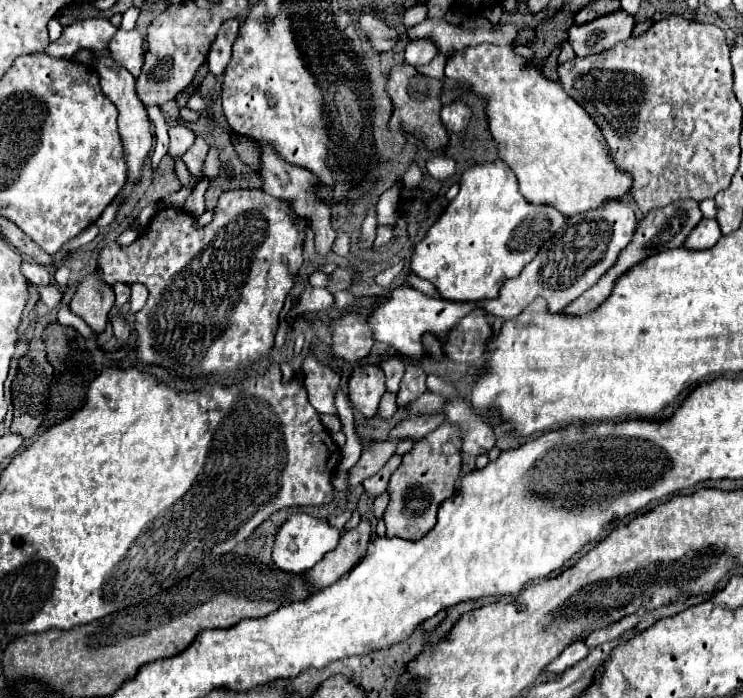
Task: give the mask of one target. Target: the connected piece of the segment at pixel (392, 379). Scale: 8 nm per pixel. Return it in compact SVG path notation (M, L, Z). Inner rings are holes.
M386 359L380 363L384 375L386 375L386 391L388 393L398 393L398 385L404 377L404 361L402 359Z

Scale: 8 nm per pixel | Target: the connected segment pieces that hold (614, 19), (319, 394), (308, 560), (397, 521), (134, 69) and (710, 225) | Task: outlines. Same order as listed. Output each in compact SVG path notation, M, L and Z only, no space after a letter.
M620 9L584 25L572 25L568 29L568 43L572 45L576 57L602 53L606 49L612 49L618 41L628 39L634 25L634 17Z
M308 357L302 365L304 369L304 385L308 391L308 401L318 413L328 413L336 415L336 405L334 405L334 395L340 387L338 373L330 367L320 365L316 359Z
M296 513L288 517L276 531L274 535L274 547L272 547L272 561L276 567L292 573L302 573L314 567L328 551L336 549L340 541L340 531L330 527L324 519L316 519L314 515L308 513Z
M444 421L438 429L420 439L410 453L402 457L402 465L390 477L390 503L384 513L386 535L402 537L410 541L422 539L436 525L438 505L454 493L454 485L460 473L462 431L460 427Z
M118 29L118 33L110 41L110 51L112 51L112 57L122 67L126 67L134 77L140 75L146 51L144 51L144 37L136 29L132 31Z
M702 219L696 229L688 235L688 241L682 245L690 251L698 251L698 249L710 249L718 243L718 239L722 237L720 227L716 223L716 219Z

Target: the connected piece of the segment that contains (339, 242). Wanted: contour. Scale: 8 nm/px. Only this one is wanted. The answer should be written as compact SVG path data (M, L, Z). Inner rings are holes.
M338 231L336 241L332 245L332 251L338 253L338 255L348 255L348 251L350 251L350 235L344 233L344 231Z

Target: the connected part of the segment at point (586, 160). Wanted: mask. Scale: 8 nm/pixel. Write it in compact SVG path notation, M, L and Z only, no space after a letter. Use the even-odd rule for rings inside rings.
M480 43L464 53L450 57L444 69L446 77L454 77L472 85L472 91L486 101L486 121L500 151L500 159L516 173L520 191L532 203L544 203L558 209L564 217L584 213L604 205L604 201L616 201L630 193L632 175L614 165L606 139L592 117L562 89L560 83L548 81L540 71L530 67L524 57L514 55L512 47Z

